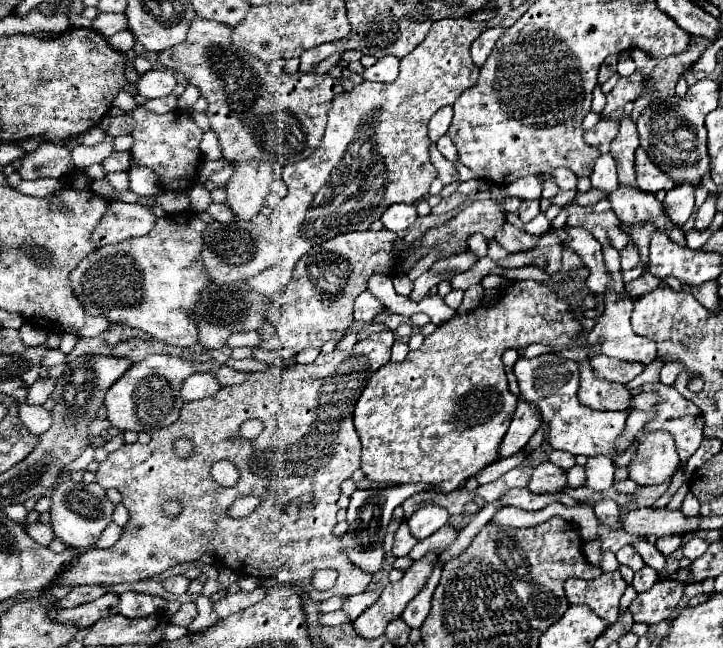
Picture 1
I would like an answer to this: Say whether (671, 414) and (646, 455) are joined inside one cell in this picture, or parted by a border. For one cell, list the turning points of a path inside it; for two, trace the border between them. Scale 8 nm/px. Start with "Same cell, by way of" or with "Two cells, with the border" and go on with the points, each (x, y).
Two cells, with the border (643, 430), (665, 431), (666, 433), (670, 433), (670, 435), (674, 438), (678, 455), (680, 456), (680, 459), (683, 462)

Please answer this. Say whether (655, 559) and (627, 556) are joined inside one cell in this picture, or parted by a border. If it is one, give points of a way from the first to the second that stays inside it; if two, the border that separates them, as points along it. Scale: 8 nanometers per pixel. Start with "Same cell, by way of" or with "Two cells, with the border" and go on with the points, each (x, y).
Two cells, with the border (633, 544), (634, 549), (640, 554), (640, 557), (642, 557), (642, 559), (644, 560), (645, 566)

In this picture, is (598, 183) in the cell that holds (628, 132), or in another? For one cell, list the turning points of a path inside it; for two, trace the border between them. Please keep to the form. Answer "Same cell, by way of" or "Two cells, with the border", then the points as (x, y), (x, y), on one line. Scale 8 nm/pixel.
Two cells, with the border (610, 152), (612, 154), (612, 157), (614, 157), (614, 159), (616, 160), (617, 178), (619, 181), (619, 185)

